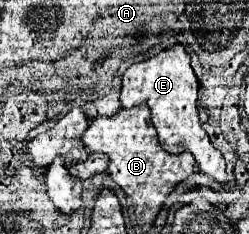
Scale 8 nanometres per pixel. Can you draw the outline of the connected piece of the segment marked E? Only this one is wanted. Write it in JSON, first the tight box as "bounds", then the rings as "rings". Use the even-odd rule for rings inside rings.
{"bounds":[121,45,227,189],"rings":[[[175,45],[167,51],[161,51],[159,55],[145,59],[141,63],[131,65],[123,73],[123,87],[121,87],[121,105],[125,109],[131,109],[135,105],[145,103],[151,111],[151,121],[157,129],[159,143],[161,147],[171,153],[179,155],[183,151],[189,151],[201,173],[213,177],[219,185],[225,189],[227,185],[227,173],[225,173],[225,161],[221,153],[211,145],[207,133],[203,131],[199,123],[199,113],[197,113],[197,77],[189,65],[189,55],[181,45]]]}

